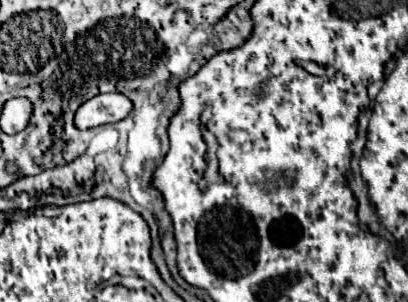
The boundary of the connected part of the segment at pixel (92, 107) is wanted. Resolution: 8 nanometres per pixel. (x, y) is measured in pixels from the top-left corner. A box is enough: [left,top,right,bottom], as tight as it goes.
[75,92,133,130]

